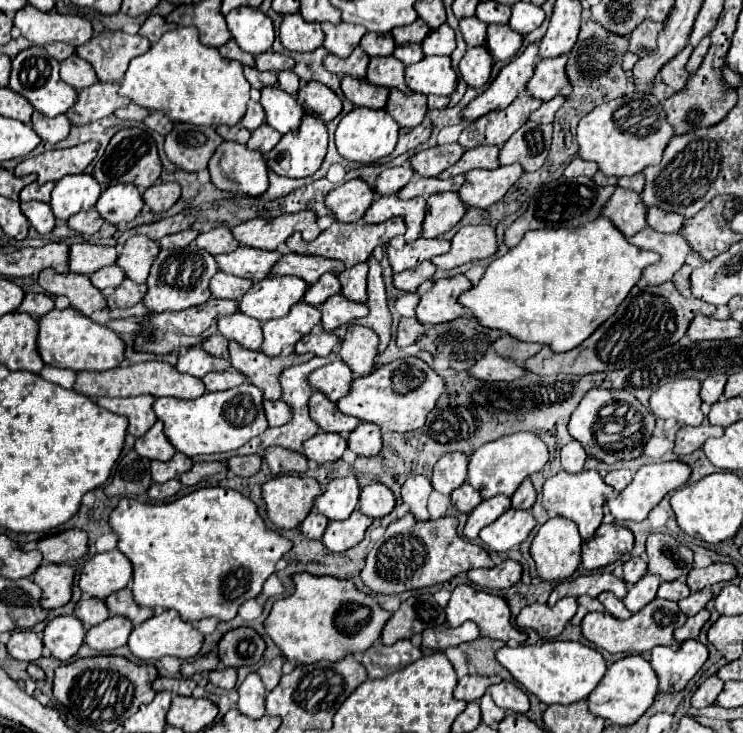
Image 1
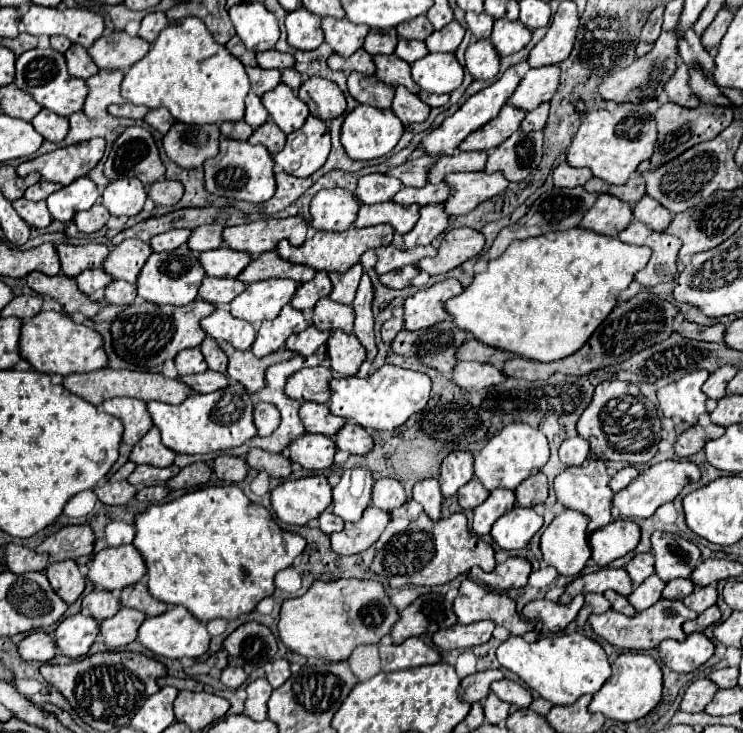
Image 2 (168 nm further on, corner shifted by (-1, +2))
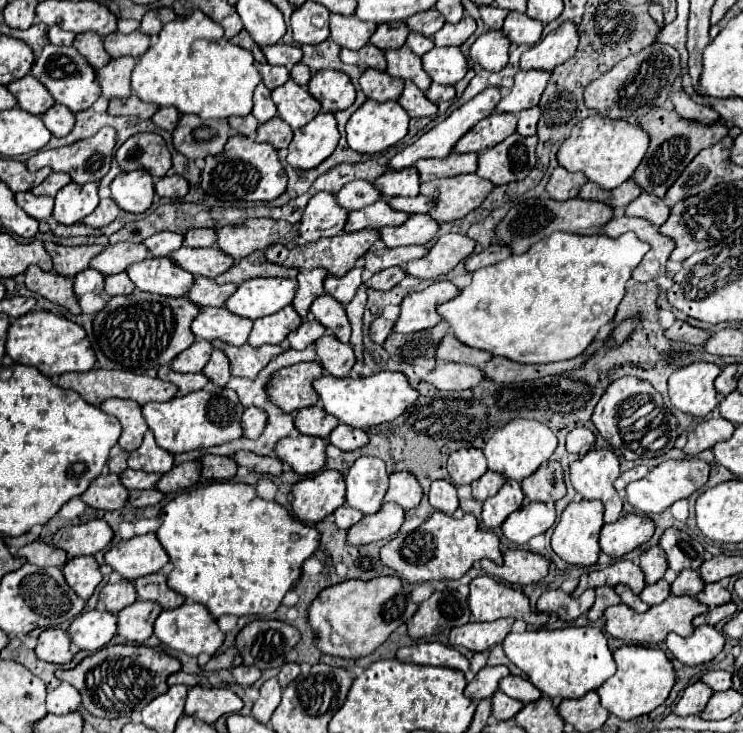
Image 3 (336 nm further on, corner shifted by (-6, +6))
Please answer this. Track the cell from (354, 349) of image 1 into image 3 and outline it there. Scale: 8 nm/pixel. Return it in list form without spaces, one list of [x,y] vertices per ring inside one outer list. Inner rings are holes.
[[[325,334],[319,338],[319,342],[315,342],[317,352],[319,352],[319,362],[321,366],[335,378],[343,378],[349,376],[355,360],[355,352],[351,350],[351,344],[343,344],[339,342],[339,338],[335,338],[333,334]]]

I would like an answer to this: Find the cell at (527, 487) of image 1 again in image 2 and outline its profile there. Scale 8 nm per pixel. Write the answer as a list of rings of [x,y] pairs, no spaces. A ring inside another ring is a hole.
[[[536,472],[530,478],[526,478],[514,492],[516,492],[516,502],[520,506],[532,508],[548,498],[548,480],[542,472]]]

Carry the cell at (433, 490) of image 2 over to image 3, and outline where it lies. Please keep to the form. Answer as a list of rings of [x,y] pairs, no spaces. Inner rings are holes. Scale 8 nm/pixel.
[[[435,480],[435,482],[431,482],[429,504],[435,510],[451,516],[459,508],[459,498],[457,498],[455,486],[451,482],[447,482],[447,480]]]

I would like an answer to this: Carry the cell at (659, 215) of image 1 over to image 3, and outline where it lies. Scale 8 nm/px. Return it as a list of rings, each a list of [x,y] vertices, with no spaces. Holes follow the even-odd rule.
[[[643,192],[639,198],[635,198],[627,208],[625,208],[625,214],[627,216],[637,216],[637,218],[645,218],[649,220],[653,226],[661,226],[665,224],[665,220],[669,218],[669,206],[655,198],[653,194],[647,194]]]

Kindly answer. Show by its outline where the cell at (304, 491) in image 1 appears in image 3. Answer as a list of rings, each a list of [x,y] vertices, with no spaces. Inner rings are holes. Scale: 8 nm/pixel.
[[[321,470],[291,488],[291,508],[301,522],[321,522],[345,504],[345,480],[337,470]]]

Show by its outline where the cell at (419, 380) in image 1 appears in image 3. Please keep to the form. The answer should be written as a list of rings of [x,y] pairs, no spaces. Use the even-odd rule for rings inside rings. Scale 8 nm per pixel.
[[[377,372],[367,378],[331,378],[321,376],[313,382],[313,388],[319,394],[319,404],[325,408],[325,412],[333,414],[339,422],[355,426],[355,428],[371,428],[377,424],[393,422],[419,398],[419,392],[407,382],[407,376],[403,372]]]

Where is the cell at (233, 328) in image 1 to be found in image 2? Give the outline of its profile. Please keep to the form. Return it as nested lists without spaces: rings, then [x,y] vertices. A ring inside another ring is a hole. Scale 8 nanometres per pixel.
[[[216,308],[210,316],[202,318],[202,330],[216,342],[230,342],[236,350],[250,350],[256,338],[256,326],[244,320],[236,320],[226,308]]]

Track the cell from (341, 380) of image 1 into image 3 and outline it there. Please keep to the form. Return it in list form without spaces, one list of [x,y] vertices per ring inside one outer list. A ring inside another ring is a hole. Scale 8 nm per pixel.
[[[303,362],[283,368],[269,380],[267,394],[285,412],[295,412],[305,406],[315,406],[319,394],[313,390],[313,380],[323,376],[319,362]]]

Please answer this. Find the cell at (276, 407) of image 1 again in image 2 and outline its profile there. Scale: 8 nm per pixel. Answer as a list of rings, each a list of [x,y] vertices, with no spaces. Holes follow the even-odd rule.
[[[260,402],[254,406],[254,424],[258,430],[258,436],[268,436],[276,430],[278,426],[278,410],[274,406]]]

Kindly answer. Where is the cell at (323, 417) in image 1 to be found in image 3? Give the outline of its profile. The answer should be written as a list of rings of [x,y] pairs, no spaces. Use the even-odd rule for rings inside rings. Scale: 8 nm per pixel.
[[[309,406],[295,414],[295,426],[301,434],[307,436],[319,436],[327,438],[333,428],[337,428],[339,420],[331,414],[327,414],[321,406]]]

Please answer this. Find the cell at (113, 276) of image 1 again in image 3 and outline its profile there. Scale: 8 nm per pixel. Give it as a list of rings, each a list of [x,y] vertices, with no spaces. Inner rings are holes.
[[[87,268],[75,276],[75,294],[77,296],[83,296],[87,292],[101,294],[103,292],[103,280],[105,280],[103,274],[99,274],[93,268]]]

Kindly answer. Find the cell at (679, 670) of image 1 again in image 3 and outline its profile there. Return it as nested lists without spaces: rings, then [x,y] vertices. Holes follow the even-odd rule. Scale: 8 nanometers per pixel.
[[[699,626],[689,638],[669,634],[665,638],[669,652],[685,666],[699,666],[713,660],[725,646],[725,636],[715,626]]]

